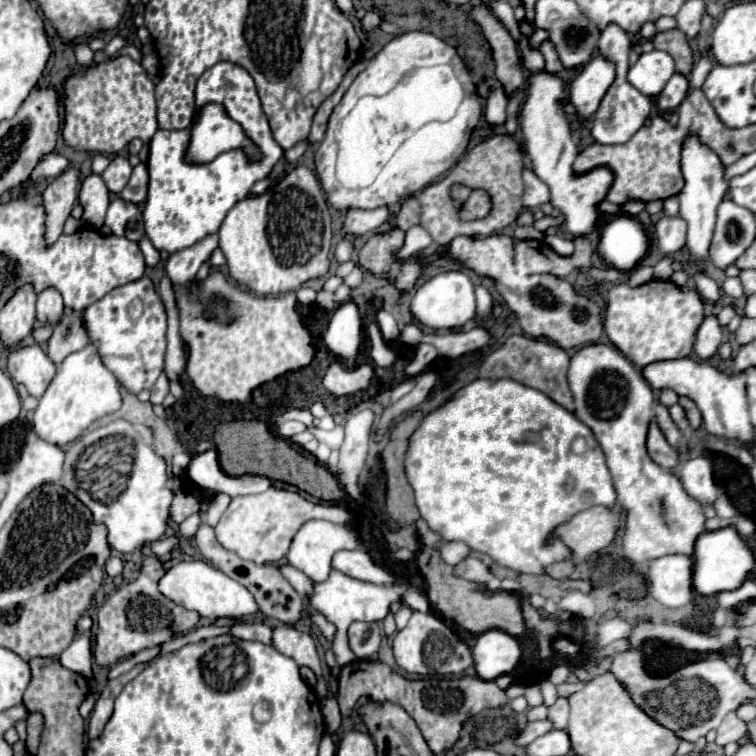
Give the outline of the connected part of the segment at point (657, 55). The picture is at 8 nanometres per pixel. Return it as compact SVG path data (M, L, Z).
M651 50L639 56L639 60L629 68L627 80L645 96L657 96L667 80L675 74L673 58L663 50Z

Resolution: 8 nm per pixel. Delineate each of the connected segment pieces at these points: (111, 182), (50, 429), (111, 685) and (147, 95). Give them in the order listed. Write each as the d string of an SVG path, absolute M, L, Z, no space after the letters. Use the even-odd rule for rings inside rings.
M117 156L117 158L111 160L111 164L107 166L107 170L101 174L111 194L119 194L127 186L127 182L131 178L131 170L133 168L131 168L131 164L129 164L127 158Z
M91 342L85 348L69 354L59 364L55 378L39 400L33 418L33 428L39 438L57 446L67 446L77 440L79 434L95 420L117 412L121 408L121 400L121 382L117 382L117 376L101 362L97 346L93 346Z
M115 678L115 680L109 680L107 686L101 690L97 702L95 702L95 708L91 712L91 718L87 722L87 736L89 738L97 738L103 730L103 726L107 724L109 716L113 714L113 702L117 698L117 694L121 692L123 688L123 678Z
M117 56L99 64L91 64L81 72L71 72L63 80L63 106L65 106L65 124L61 136L67 146L73 150L101 152L101 154L119 154L131 140L141 138L149 142L157 132L157 106L155 106L155 82L149 78L145 68L131 60L129 56Z

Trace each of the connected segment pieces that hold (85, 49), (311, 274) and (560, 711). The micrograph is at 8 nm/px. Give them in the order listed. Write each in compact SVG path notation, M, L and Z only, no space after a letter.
M73 44L73 50L81 66L89 66L93 62L93 50L87 44Z
M307 166L293 168L281 178L281 182L273 184L265 194L247 196L245 200L237 202L219 228L219 248L227 258L231 278L251 288L255 294L263 296L277 296L283 292L299 290L305 282L323 278L331 270L331 244L333 228L329 204L315 172Z
M561 696L549 708L549 720L553 722L555 728L567 728L567 718L569 718L569 700L565 696Z

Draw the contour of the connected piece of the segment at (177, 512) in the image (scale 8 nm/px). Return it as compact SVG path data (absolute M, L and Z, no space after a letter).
M183 492L175 494L175 500L169 508L169 516L173 522L181 524L185 518L189 518L191 514L197 514L197 512L199 512L199 500L195 496L183 494Z

